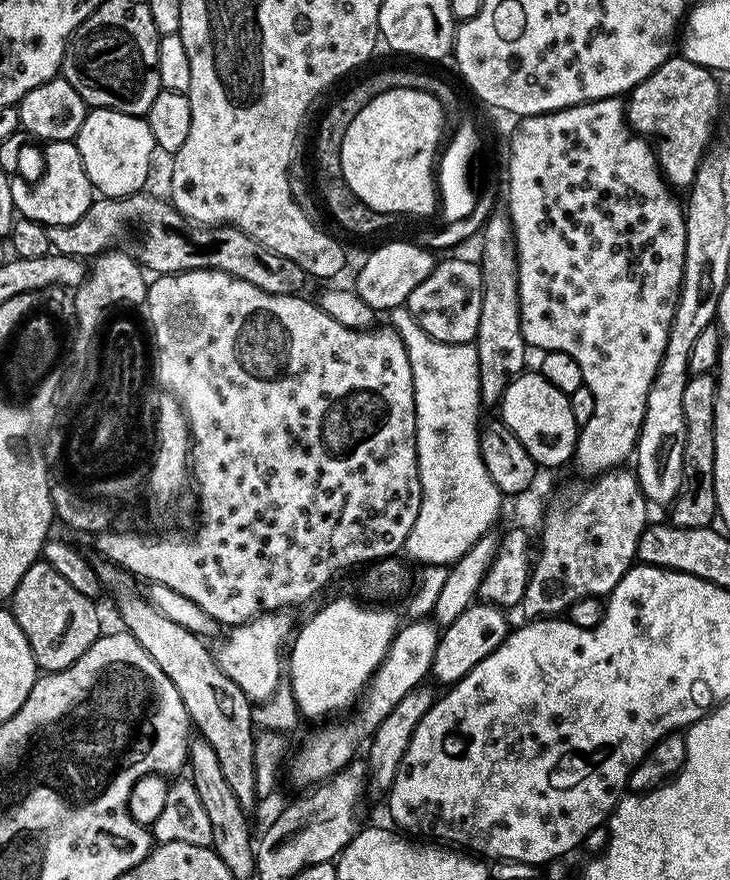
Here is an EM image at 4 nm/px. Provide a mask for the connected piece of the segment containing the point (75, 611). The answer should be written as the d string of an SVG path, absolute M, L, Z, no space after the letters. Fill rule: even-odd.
M43 562L32 564L30 570L22 574L22 582L18 582L10 597L10 611L14 614L18 626L22 626L26 642L30 642L37 669L44 674L74 666L74 662L78 662L78 658L82 658L82 654L86 654L86 650L94 646L94 642L102 635L100 612L96 607L97 601L86 598L86 594L78 594L78 590L74 590L74 586L70 586L70 582L66 582L66 578L62 578L62 574L54 570L54 566Z

